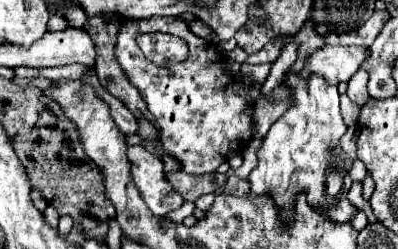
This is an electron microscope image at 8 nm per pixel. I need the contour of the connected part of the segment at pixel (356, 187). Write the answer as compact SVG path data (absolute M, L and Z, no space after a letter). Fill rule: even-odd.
M358 181L352 183L352 187L350 187L350 191L348 191L348 201L350 201L352 205L356 205L360 211L364 211L370 223L376 221L376 217L374 217L374 213L372 213L372 209L370 209L370 203L362 199L362 183L358 183Z

